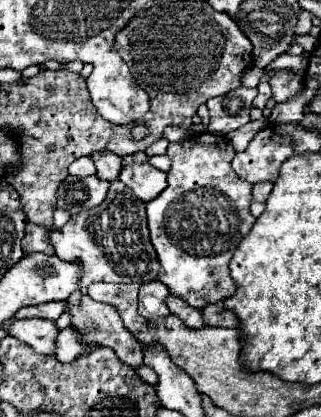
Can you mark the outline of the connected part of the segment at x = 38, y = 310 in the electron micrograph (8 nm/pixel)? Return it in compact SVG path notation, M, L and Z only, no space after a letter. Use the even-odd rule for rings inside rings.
M50 301L46 305L34 305L34 307L22 307L18 309L16 317L18 319L24 319L24 317L40 317L40 319L50 319L50 321L56 321L62 311L64 311L64 301Z

